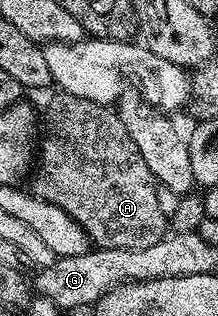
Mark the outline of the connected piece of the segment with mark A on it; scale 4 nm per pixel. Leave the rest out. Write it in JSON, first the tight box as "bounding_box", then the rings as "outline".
{"bounding_box":[32,95,167,249],"outline":[[[54,95],[45,114],[43,110],[43,137],[32,175],[32,193],[55,208],[63,208],[87,232],[94,247],[143,249],[163,241],[167,215],[159,208],[157,181],[135,148],[120,113],[79,96]]]}

